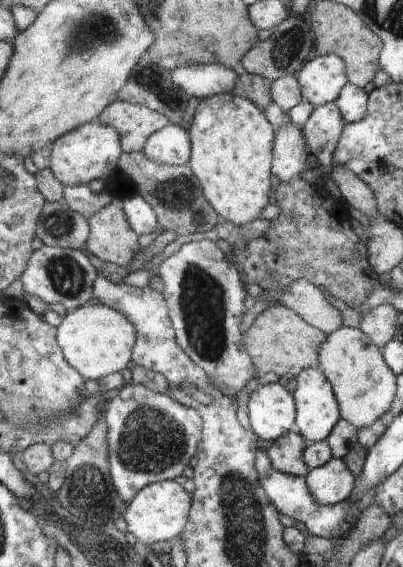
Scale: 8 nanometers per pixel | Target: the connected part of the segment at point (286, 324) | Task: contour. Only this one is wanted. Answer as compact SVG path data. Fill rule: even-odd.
M282 303L270 305L254 319L251 327L244 333L245 351L250 354L257 375L285 373L297 376L304 369L319 369L318 347L328 336L318 328L312 327L288 306Z

